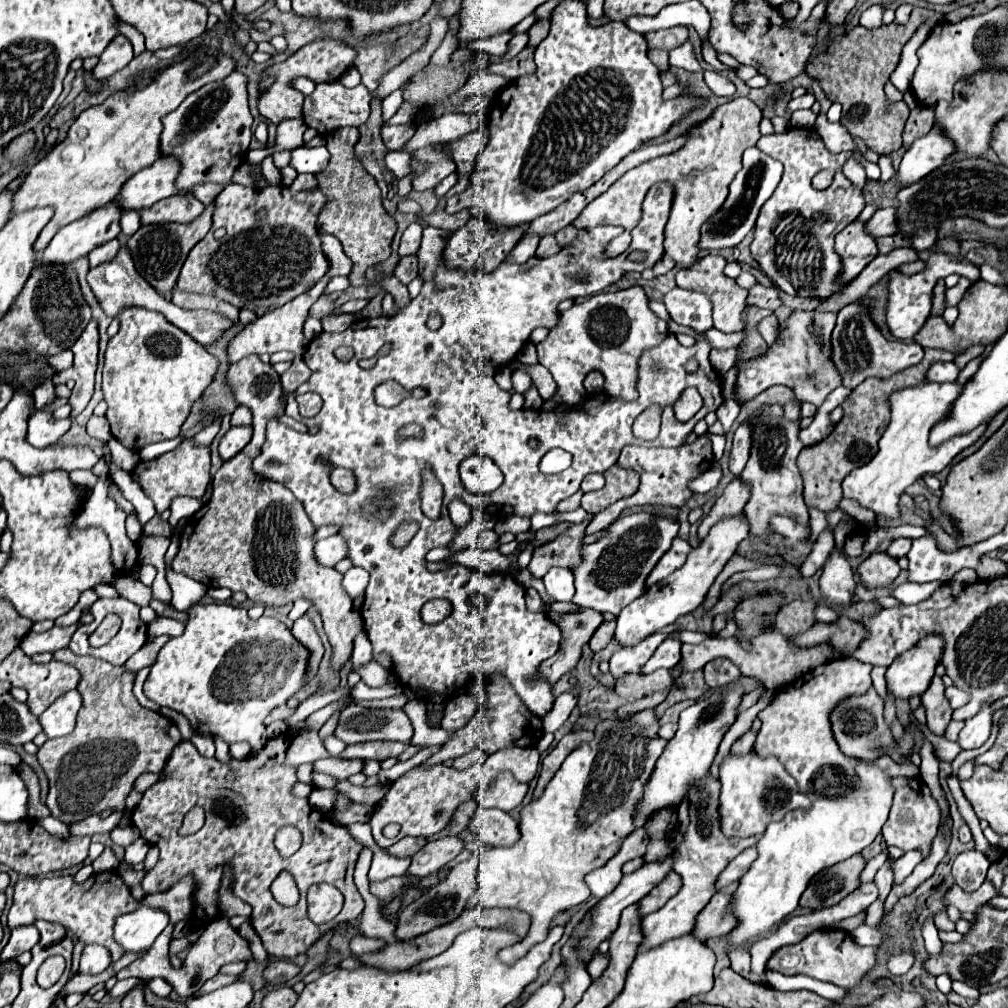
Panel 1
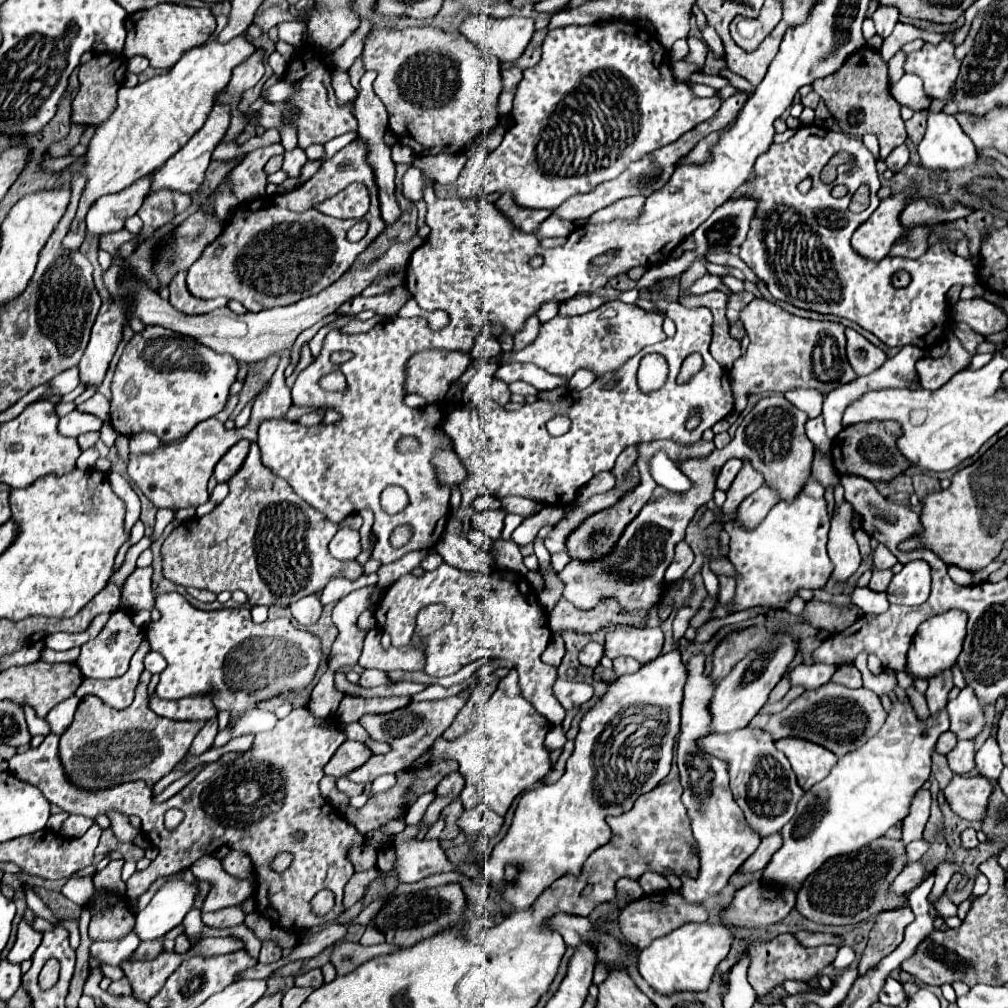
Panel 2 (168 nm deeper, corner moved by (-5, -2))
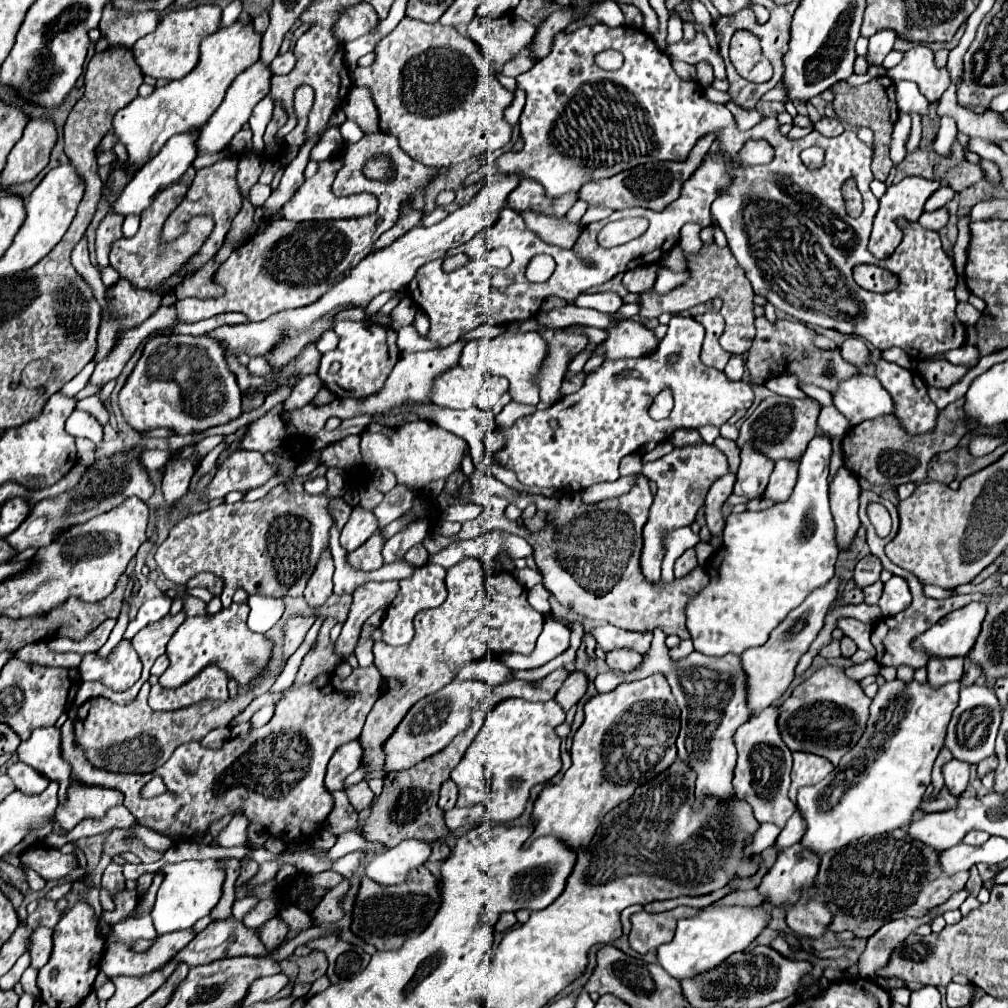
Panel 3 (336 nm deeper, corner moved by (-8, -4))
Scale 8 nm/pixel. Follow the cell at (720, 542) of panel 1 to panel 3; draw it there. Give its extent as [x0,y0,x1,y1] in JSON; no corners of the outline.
[764,460,798,504]

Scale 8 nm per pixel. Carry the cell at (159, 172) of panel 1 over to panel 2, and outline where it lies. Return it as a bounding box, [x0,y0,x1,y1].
[151,100,231,194]

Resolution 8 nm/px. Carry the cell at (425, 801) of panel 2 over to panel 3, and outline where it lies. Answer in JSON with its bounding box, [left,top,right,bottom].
[366,838,432,884]

